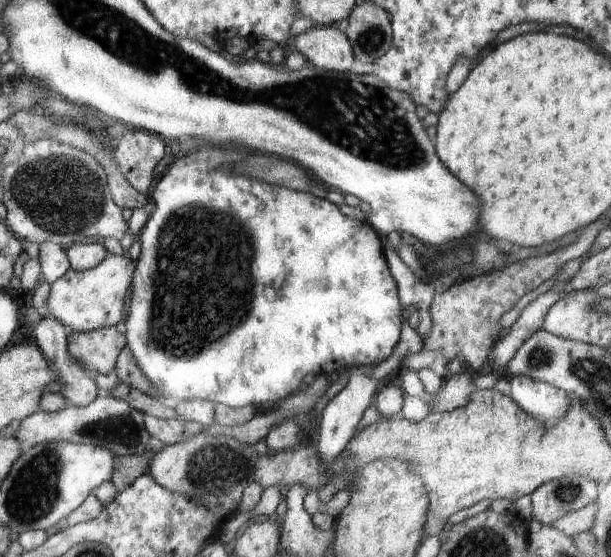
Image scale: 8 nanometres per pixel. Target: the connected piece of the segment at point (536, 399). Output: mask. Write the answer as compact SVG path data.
M527 376L509 377L509 397L518 408L544 428L552 428L568 414L573 397L555 386L530 380Z

